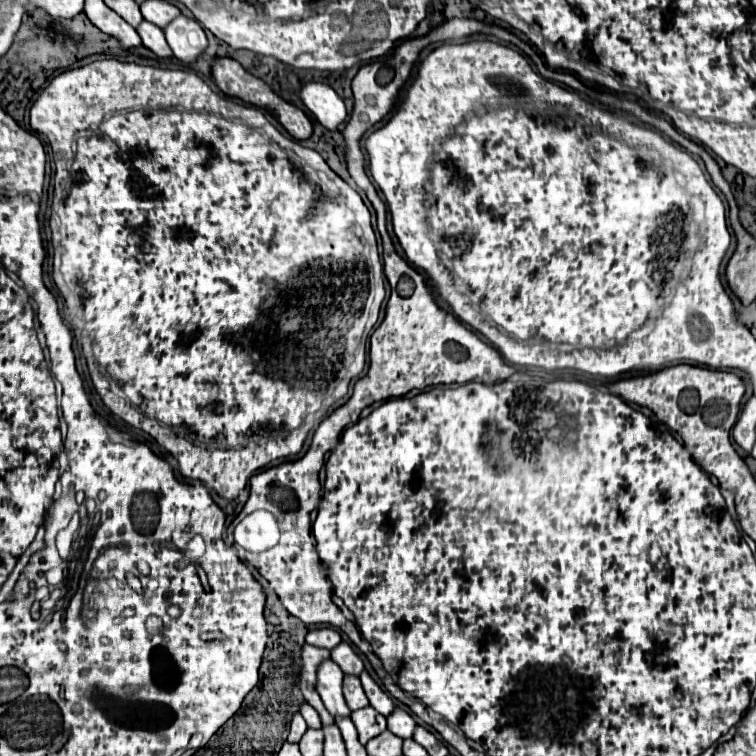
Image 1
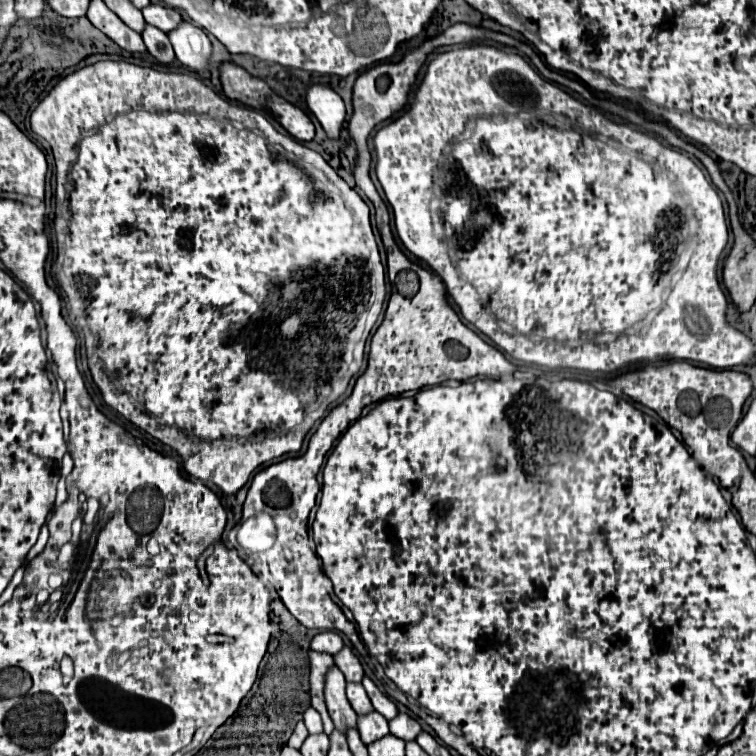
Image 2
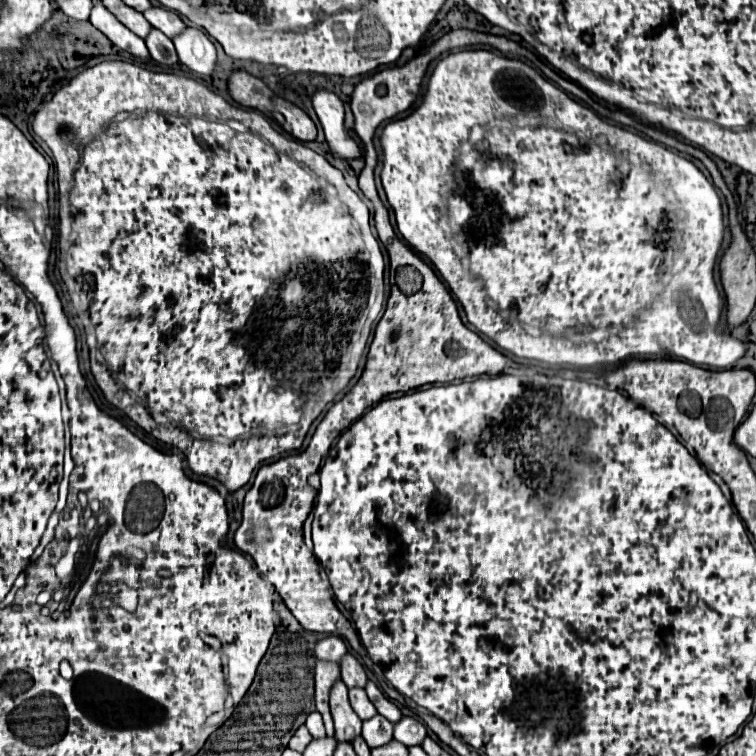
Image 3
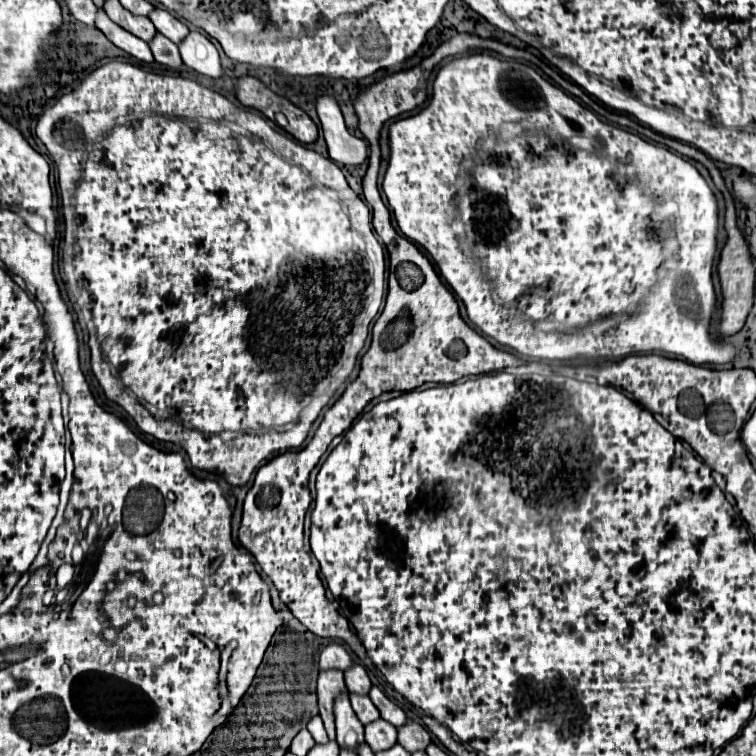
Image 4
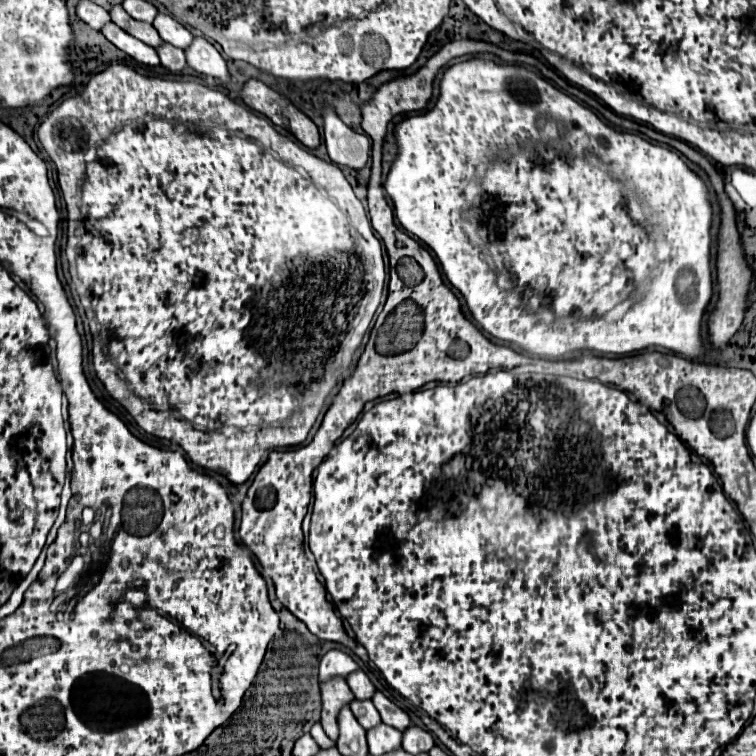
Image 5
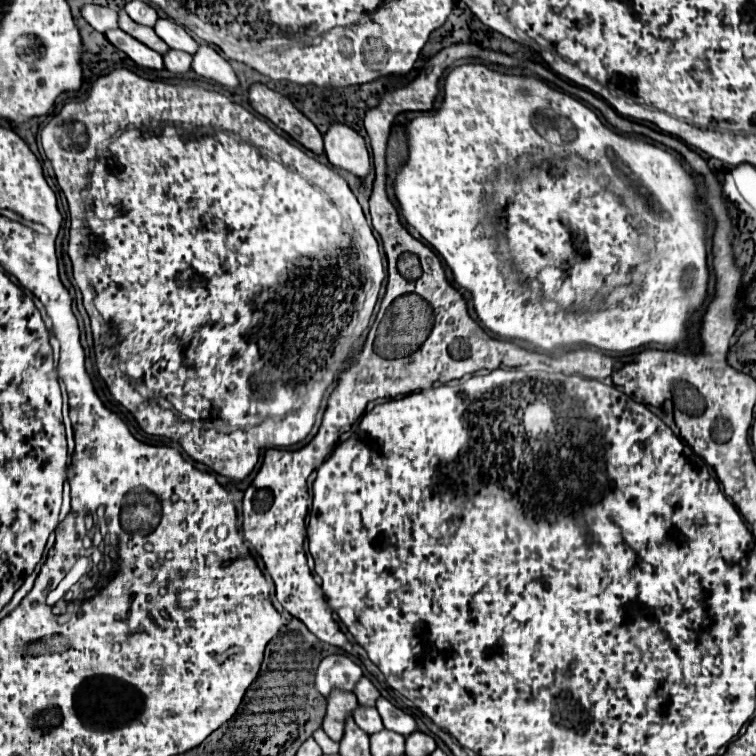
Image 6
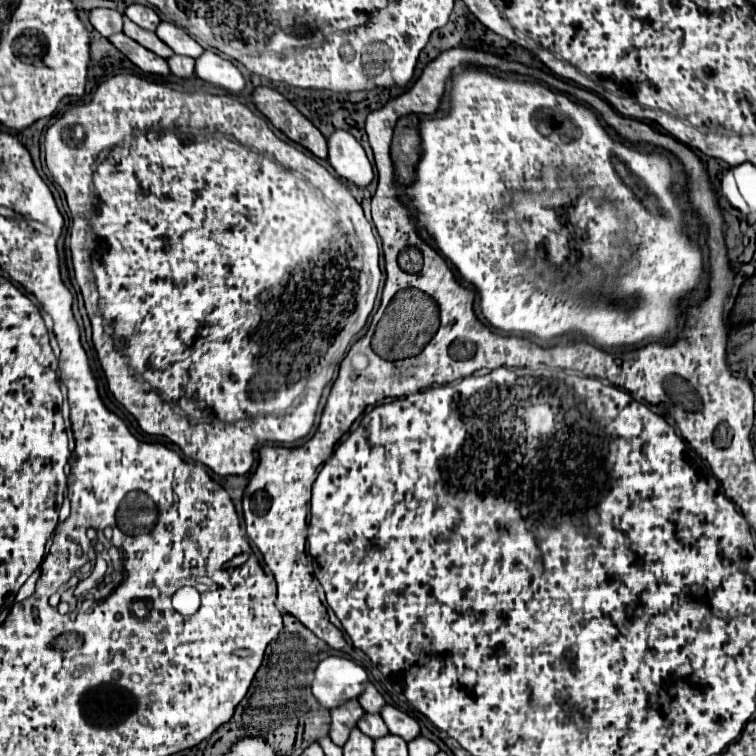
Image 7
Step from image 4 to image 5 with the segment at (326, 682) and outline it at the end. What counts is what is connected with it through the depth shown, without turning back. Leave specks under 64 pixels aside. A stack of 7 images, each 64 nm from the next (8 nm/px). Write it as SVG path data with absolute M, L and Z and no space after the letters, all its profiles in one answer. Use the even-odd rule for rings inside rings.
M340 678L330 680L322 686L322 728L330 740L338 740L338 714L342 706L348 706L354 700L352 690Z

